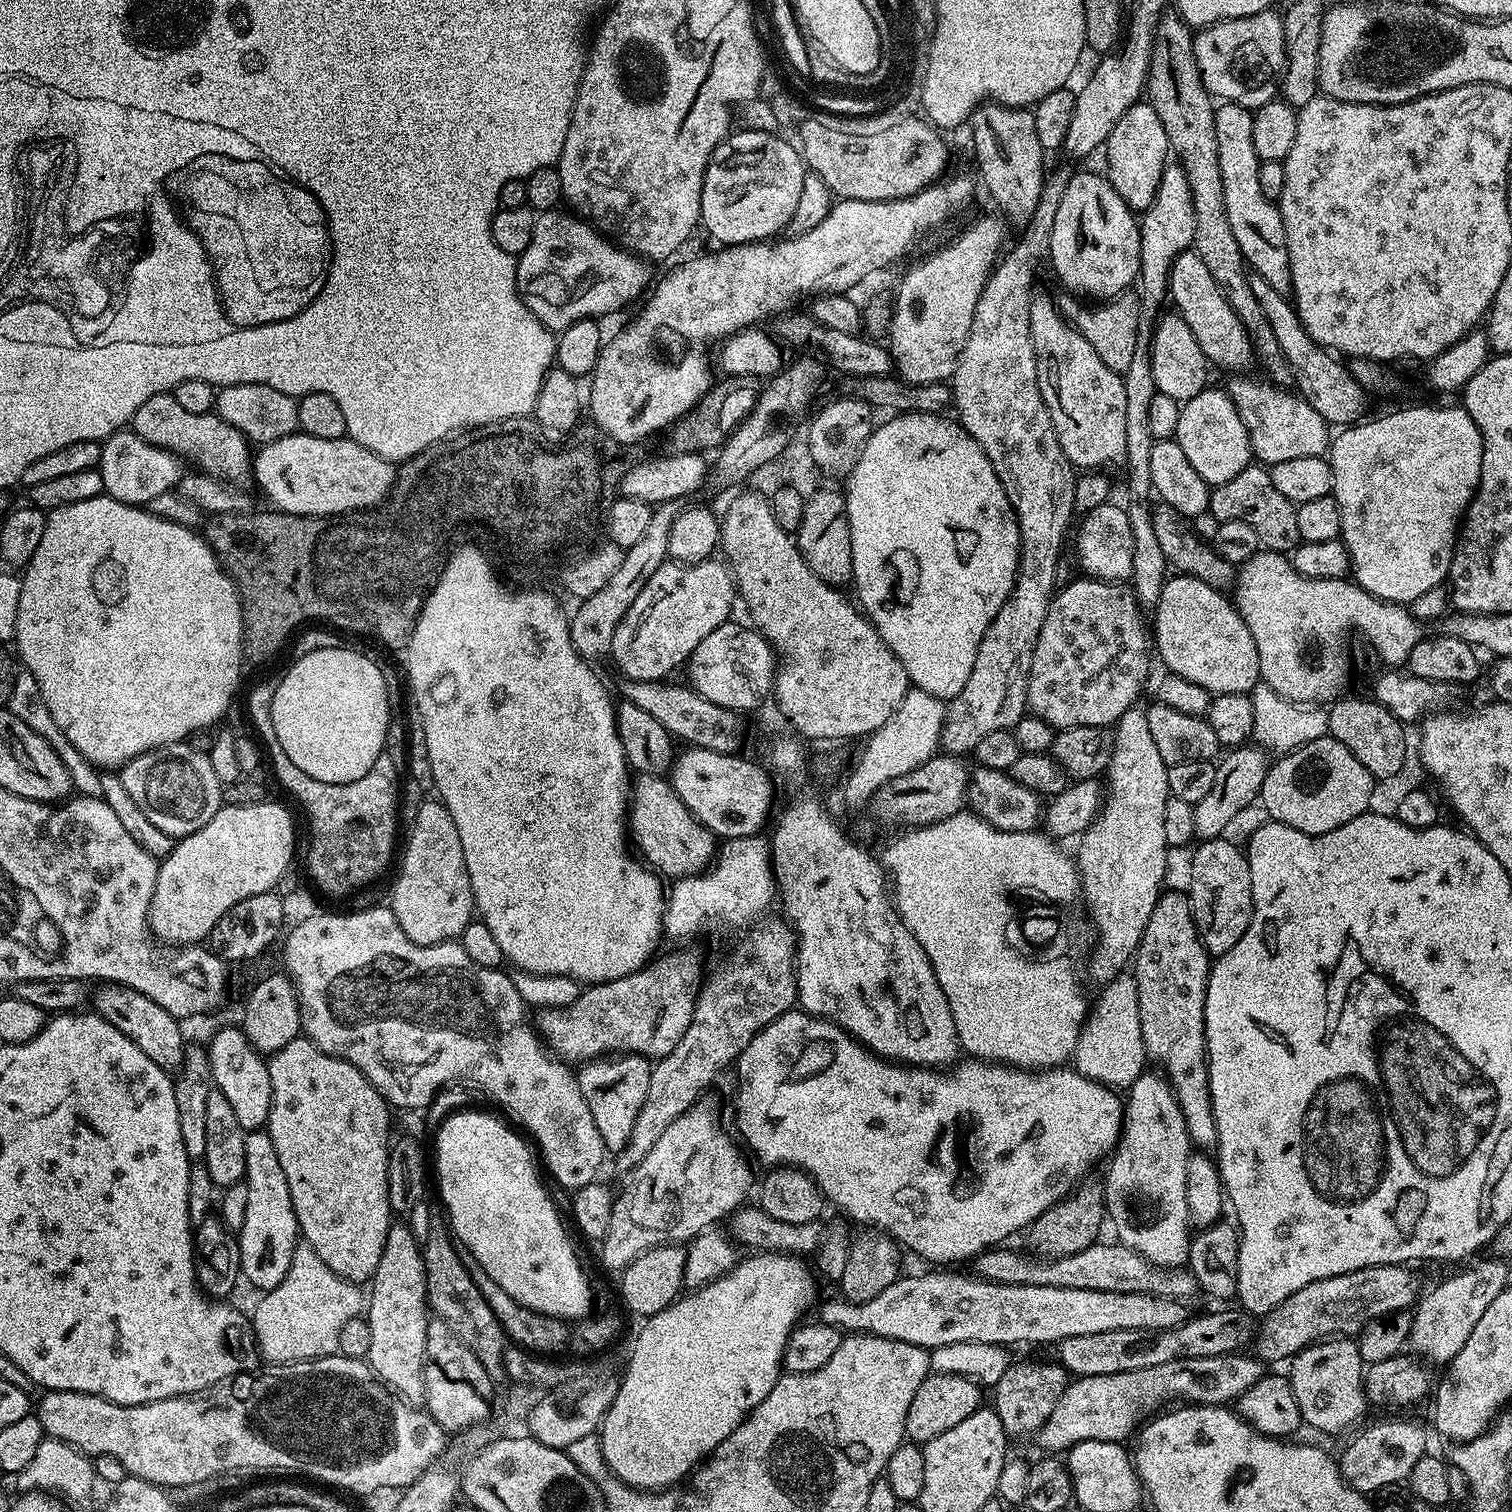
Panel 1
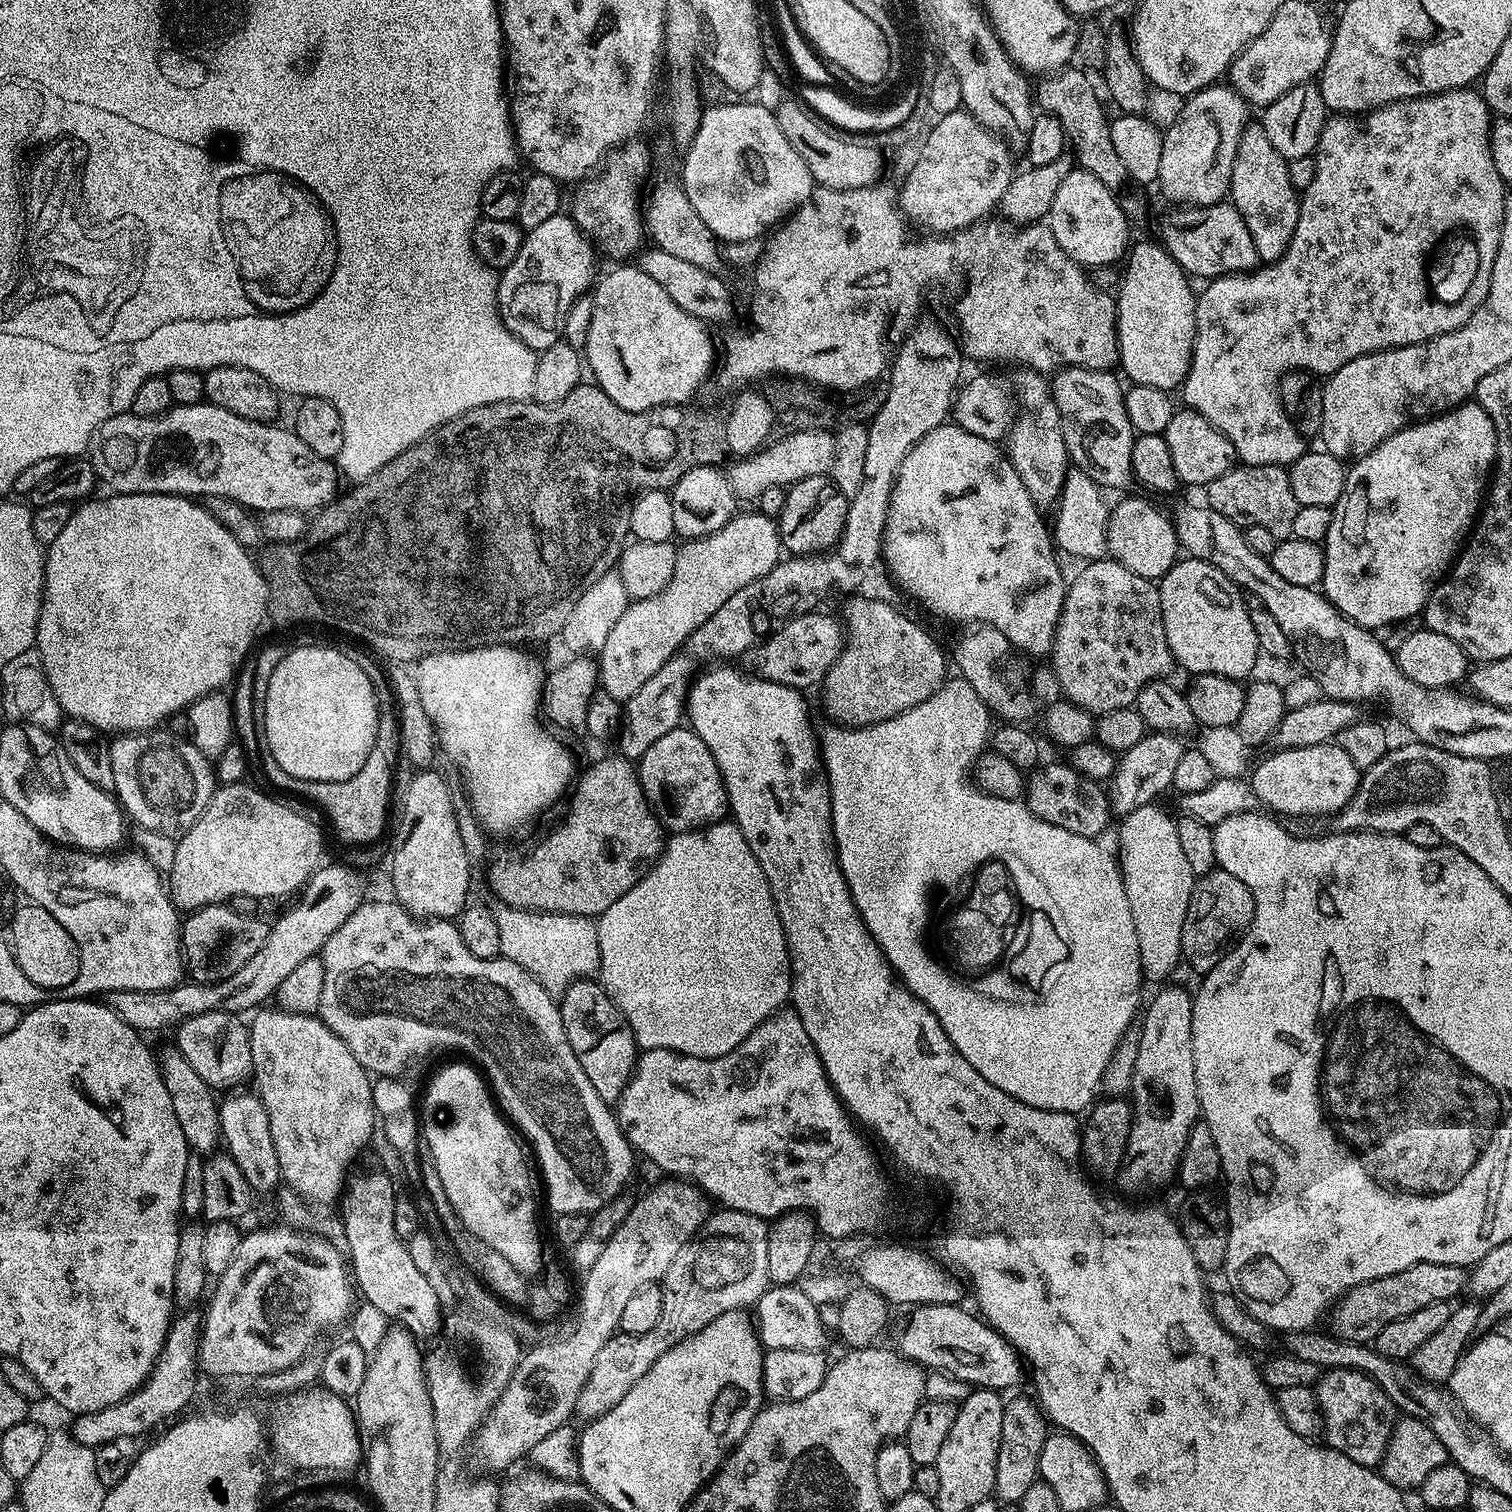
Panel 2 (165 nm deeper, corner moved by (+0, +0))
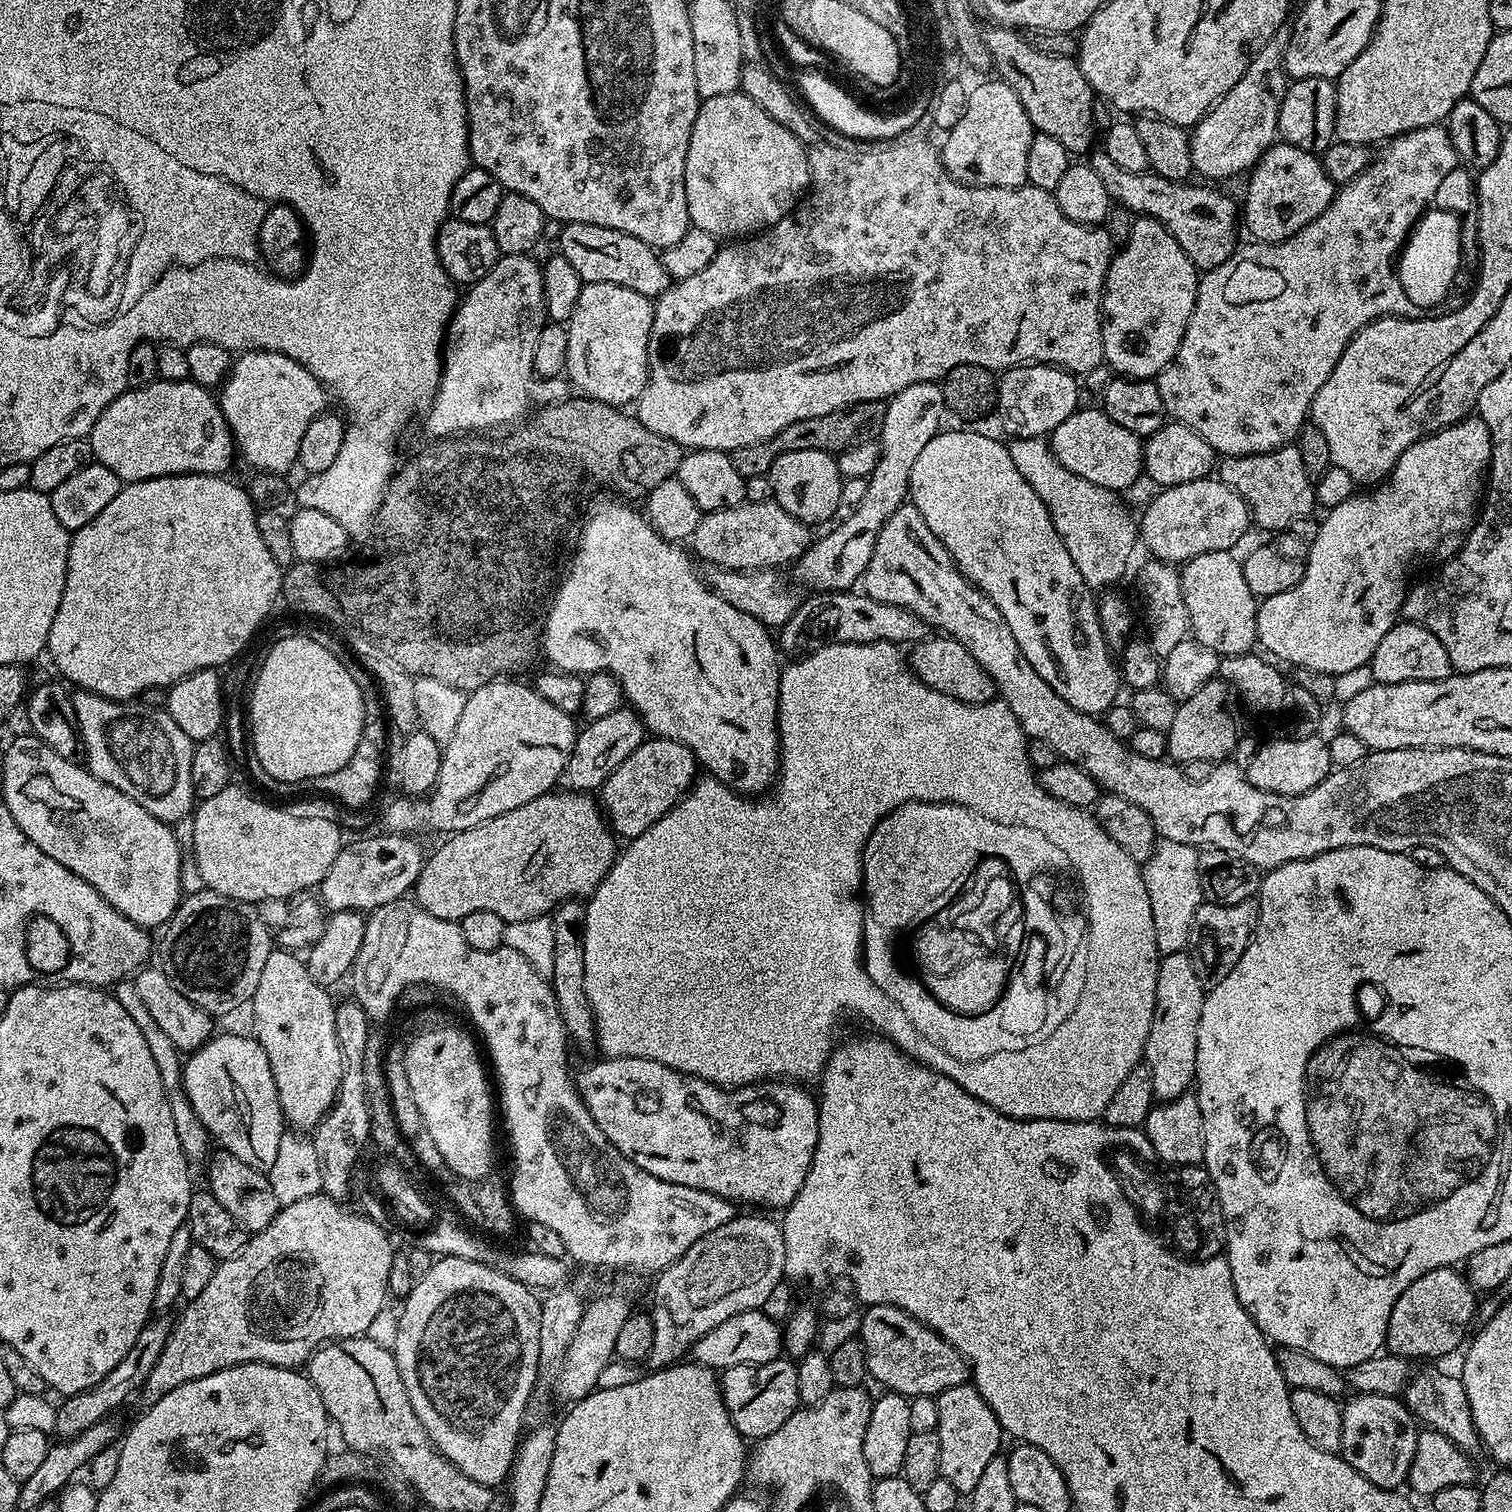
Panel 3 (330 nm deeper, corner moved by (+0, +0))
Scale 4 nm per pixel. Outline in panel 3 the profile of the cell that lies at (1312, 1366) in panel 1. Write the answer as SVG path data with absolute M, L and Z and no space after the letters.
M1356 1394L1342 1408L1342 1442L1340 1452L1345 1462L1354 1466L1374 1486L1399 1489L1408 1479L1410 1462L1414 1462L1414 1446L1418 1421L1408 1411L1403 1399L1382 1394Z

